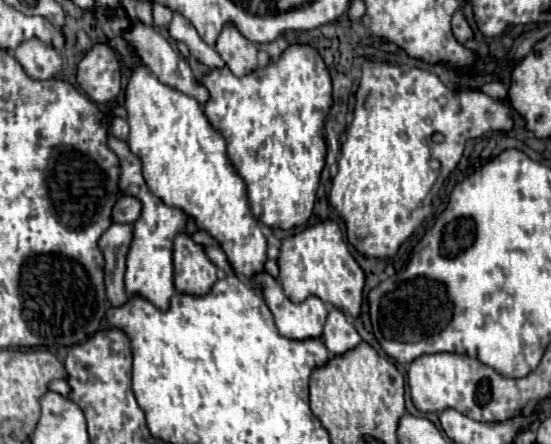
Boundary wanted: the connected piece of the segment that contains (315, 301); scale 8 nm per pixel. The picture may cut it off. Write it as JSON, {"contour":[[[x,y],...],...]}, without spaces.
{"contour":[[[260,273],[252,279],[252,285],[254,287],[262,287],[262,295],[266,299],[266,305],[268,309],[272,311],[274,319],[276,319],[276,327],[278,327],[278,333],[288,337],[288,339],[320,339],[322,337],[322,327],[326,323],[326,315],[328,315],[328,307],[326,303],[322,303],[318,297],[308,297],[304,303],[296,305],[292,303],[284,291],[282,291],[282,285],[268,273]]]}

